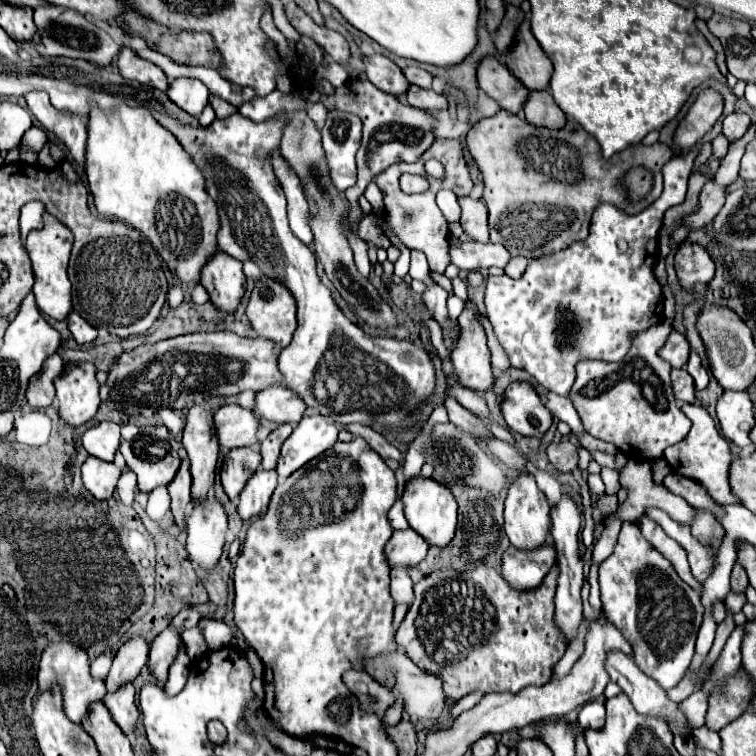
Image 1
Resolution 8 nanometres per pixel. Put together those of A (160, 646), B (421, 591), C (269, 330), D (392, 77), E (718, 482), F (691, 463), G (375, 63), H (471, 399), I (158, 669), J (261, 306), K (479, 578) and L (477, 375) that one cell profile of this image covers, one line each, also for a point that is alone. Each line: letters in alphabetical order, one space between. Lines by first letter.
A I
B K
C J
D G
E F
H
L

